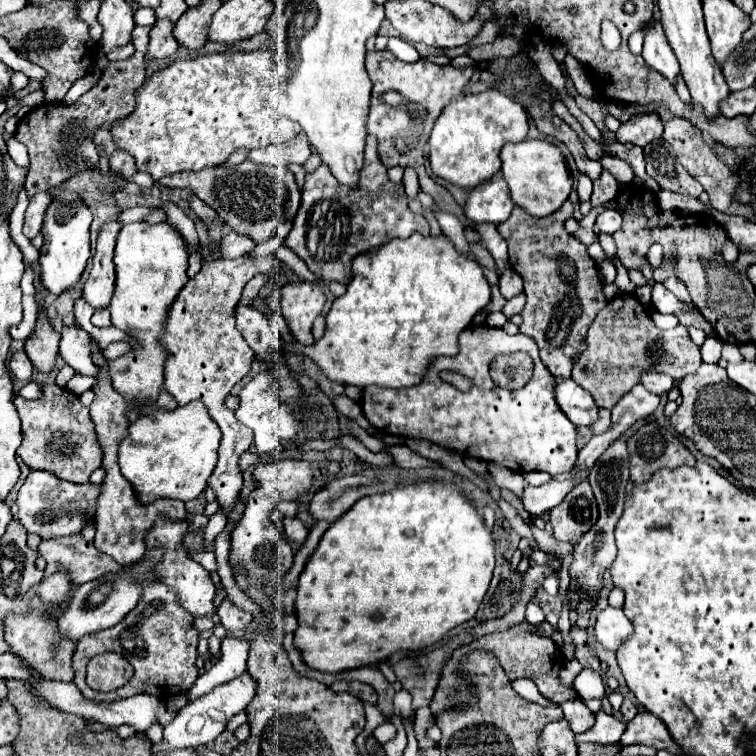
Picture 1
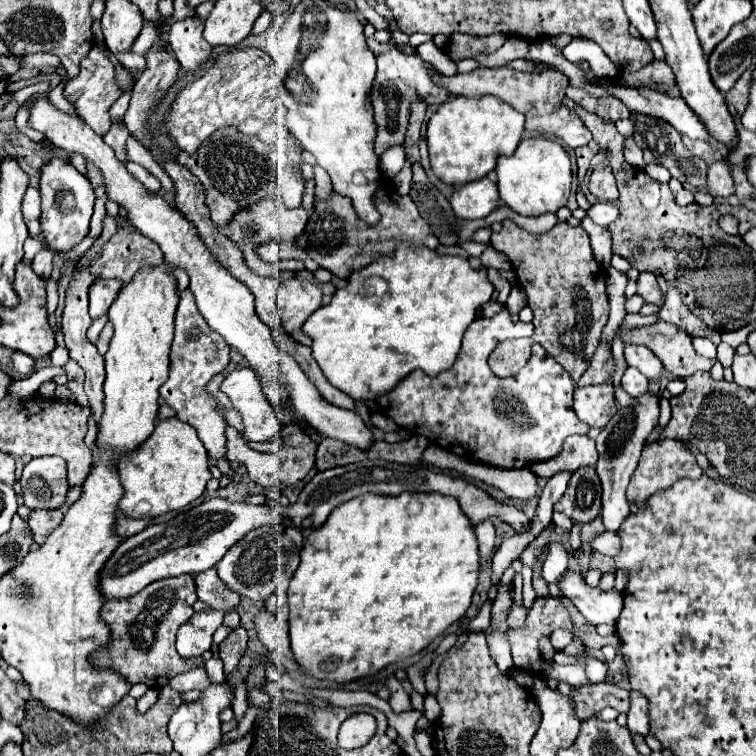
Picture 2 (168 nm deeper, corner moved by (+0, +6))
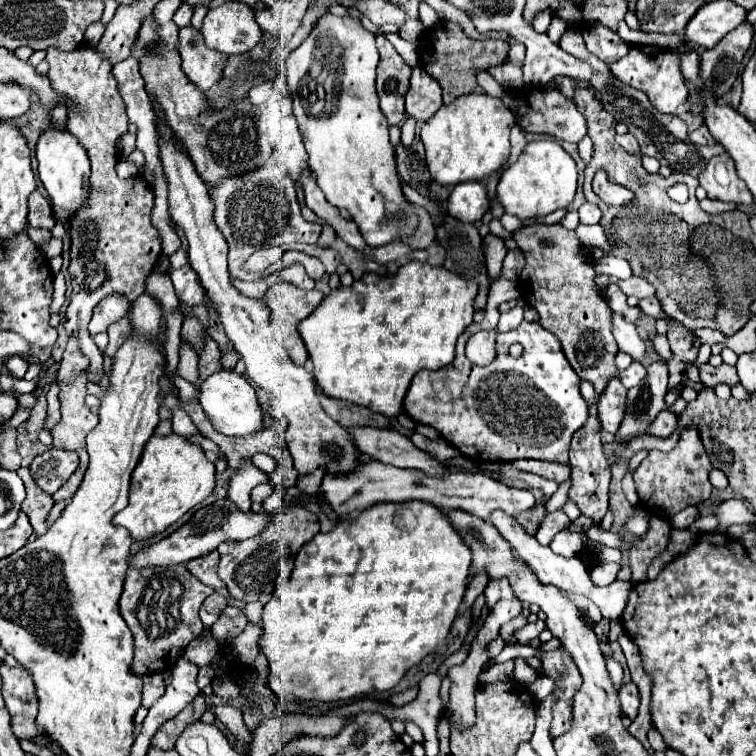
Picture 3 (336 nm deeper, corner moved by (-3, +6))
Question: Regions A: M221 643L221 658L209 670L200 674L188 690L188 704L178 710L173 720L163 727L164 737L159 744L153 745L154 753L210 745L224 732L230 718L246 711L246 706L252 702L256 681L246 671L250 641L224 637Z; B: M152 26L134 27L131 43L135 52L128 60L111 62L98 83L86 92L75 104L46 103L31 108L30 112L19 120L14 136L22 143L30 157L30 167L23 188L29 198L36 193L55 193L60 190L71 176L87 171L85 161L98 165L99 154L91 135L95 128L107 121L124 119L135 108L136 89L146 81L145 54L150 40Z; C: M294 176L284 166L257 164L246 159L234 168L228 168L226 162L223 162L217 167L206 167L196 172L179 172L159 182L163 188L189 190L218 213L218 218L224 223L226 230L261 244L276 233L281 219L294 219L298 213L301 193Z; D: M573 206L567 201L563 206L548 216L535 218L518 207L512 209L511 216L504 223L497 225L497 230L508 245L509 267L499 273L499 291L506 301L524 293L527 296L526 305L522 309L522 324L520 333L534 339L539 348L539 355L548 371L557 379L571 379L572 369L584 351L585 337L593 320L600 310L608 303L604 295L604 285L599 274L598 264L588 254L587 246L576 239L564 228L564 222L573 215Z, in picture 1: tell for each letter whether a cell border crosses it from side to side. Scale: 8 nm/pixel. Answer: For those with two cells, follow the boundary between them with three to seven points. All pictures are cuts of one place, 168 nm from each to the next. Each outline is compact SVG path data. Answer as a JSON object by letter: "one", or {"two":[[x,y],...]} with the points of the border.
{"A":{"two":[[245,671],[228,681],[216,684],[207,692],[189,701]]},"B":"one","C":"one","D":{"two":[[509,267],[521,277],[523,292]]}}

